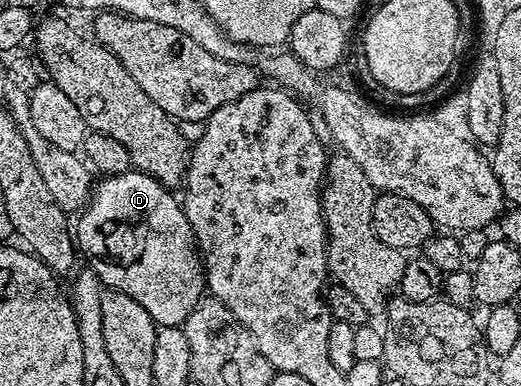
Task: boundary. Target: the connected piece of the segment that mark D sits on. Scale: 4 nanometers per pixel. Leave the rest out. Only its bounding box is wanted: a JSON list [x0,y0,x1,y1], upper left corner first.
[75,170,207,328]

